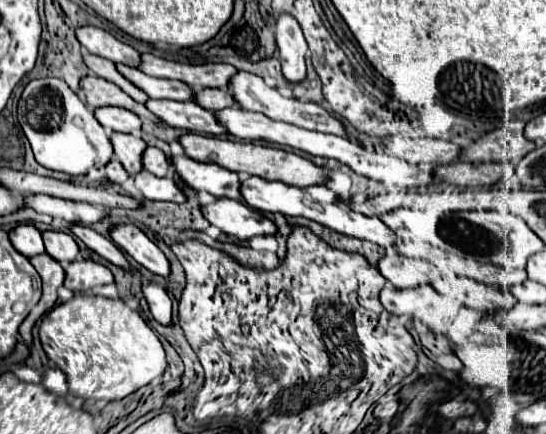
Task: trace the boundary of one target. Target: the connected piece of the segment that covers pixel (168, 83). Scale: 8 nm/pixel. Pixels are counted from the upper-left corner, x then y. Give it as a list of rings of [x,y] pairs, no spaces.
[[[116,63],[118,73],[128,79],[132,85],[136,85],[140,91],[144,91],[150,99],[174,99],[174,101],[192,101],[192,89],[184,83],[172,81],[172,79],[160,79],[150,77],[136,67],[128,67],[122,63]]]

